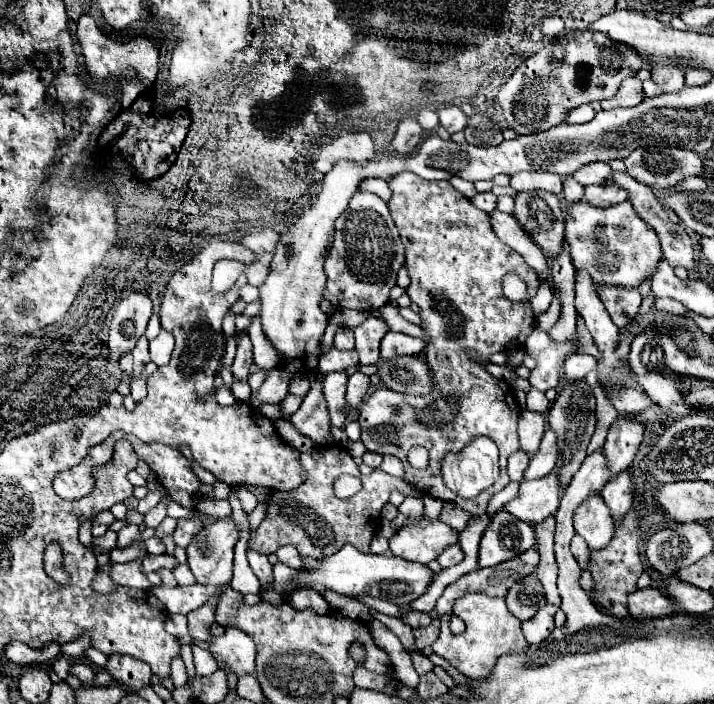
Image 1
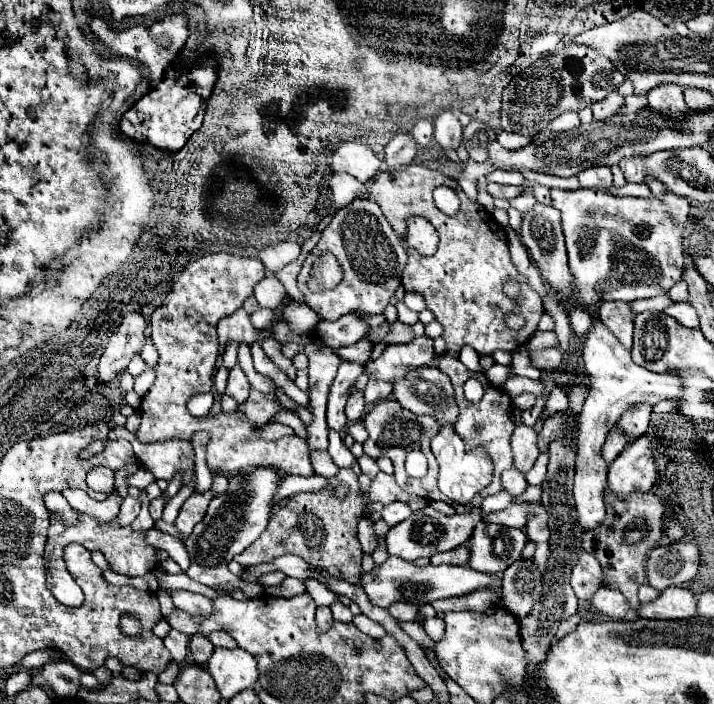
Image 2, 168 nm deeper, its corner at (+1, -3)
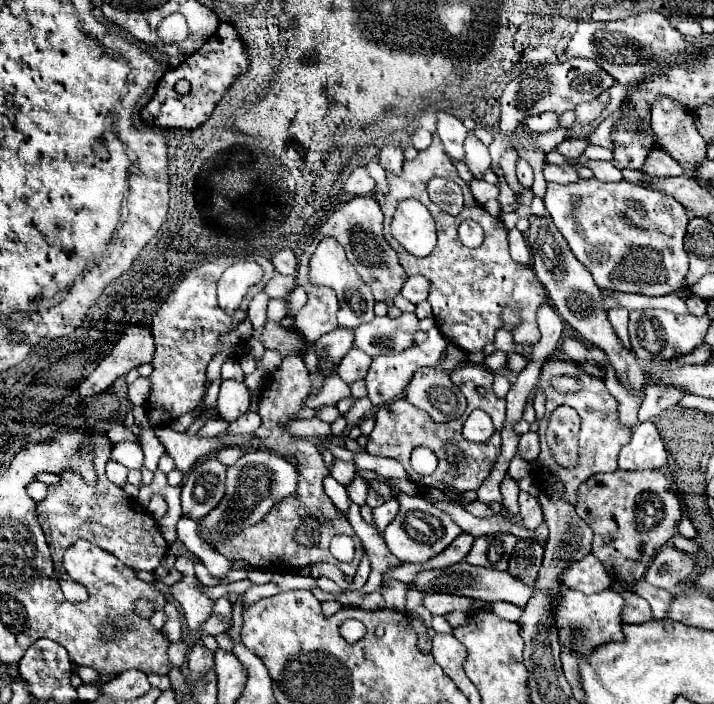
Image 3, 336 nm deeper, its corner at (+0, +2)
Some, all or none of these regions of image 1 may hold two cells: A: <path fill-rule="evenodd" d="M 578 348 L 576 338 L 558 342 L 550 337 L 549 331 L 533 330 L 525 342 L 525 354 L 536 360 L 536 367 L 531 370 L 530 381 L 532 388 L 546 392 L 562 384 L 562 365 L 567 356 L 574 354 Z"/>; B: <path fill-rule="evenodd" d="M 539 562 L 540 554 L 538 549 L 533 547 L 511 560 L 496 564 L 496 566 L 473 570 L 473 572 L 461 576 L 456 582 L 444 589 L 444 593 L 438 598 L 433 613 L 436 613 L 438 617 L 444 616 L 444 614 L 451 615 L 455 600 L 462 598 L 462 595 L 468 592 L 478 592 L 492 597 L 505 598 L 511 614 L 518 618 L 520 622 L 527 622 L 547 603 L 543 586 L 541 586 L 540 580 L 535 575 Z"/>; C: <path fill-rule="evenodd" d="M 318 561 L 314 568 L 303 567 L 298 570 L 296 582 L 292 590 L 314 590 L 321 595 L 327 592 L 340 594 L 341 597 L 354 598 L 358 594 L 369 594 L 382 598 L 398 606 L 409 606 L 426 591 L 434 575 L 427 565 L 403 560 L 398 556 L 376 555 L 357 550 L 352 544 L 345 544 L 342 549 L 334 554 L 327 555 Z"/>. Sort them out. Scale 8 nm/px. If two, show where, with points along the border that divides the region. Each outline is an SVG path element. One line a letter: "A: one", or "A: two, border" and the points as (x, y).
A: one
B: two, border (534, 574), (532, 573), (516, 581), (507, 590), (505, 597)
C: one

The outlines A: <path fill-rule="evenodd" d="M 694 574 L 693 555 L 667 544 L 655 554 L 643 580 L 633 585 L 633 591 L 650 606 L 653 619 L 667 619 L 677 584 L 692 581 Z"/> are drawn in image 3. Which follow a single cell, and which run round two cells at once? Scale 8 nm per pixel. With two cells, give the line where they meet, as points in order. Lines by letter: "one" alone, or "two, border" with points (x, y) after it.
A: two, border (643, 580), (645, 579), (649, 583), (667, 589), (672, 593)

